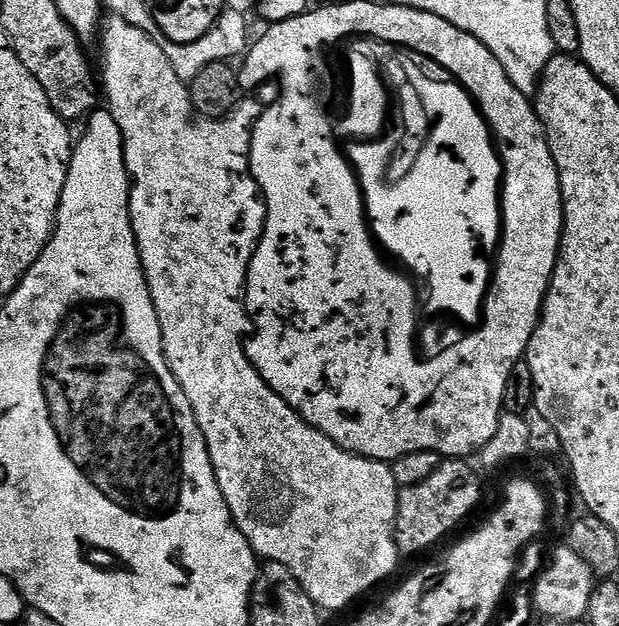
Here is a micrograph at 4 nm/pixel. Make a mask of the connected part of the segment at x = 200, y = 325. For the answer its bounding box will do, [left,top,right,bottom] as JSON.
[99,16,399,610]

